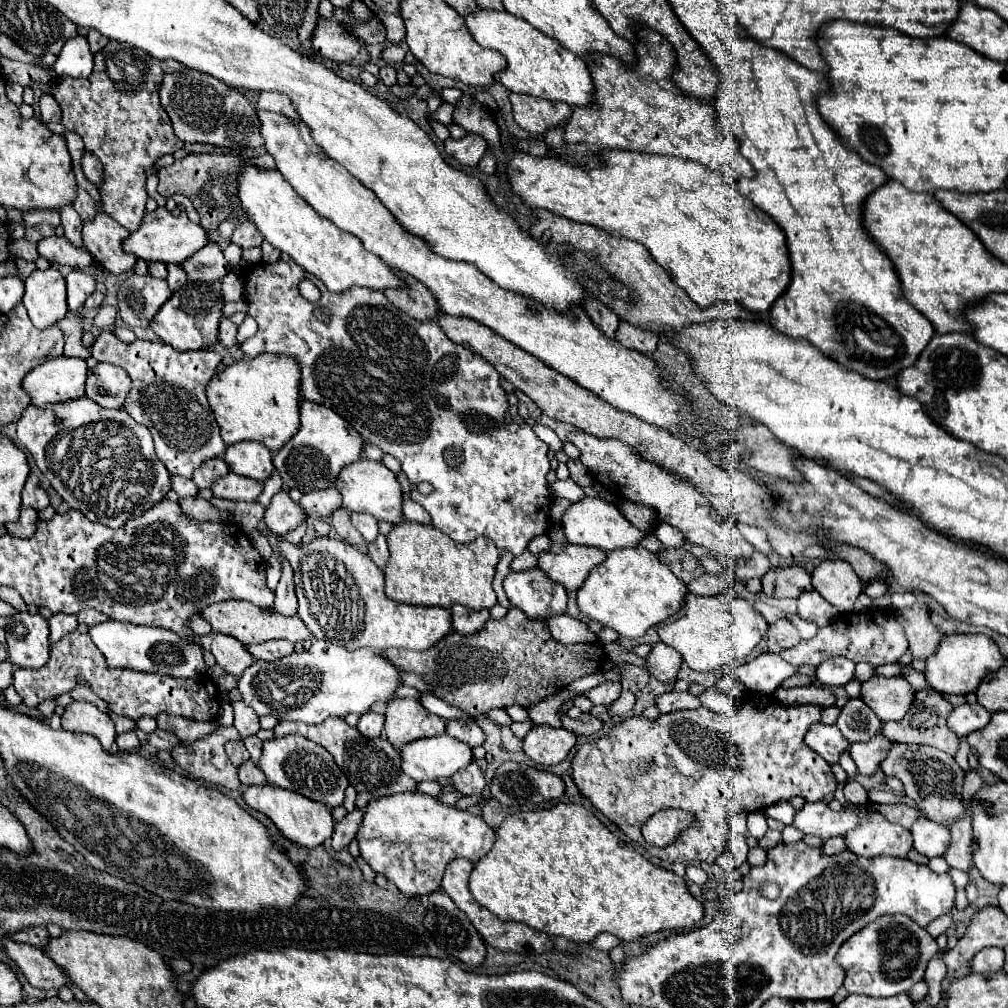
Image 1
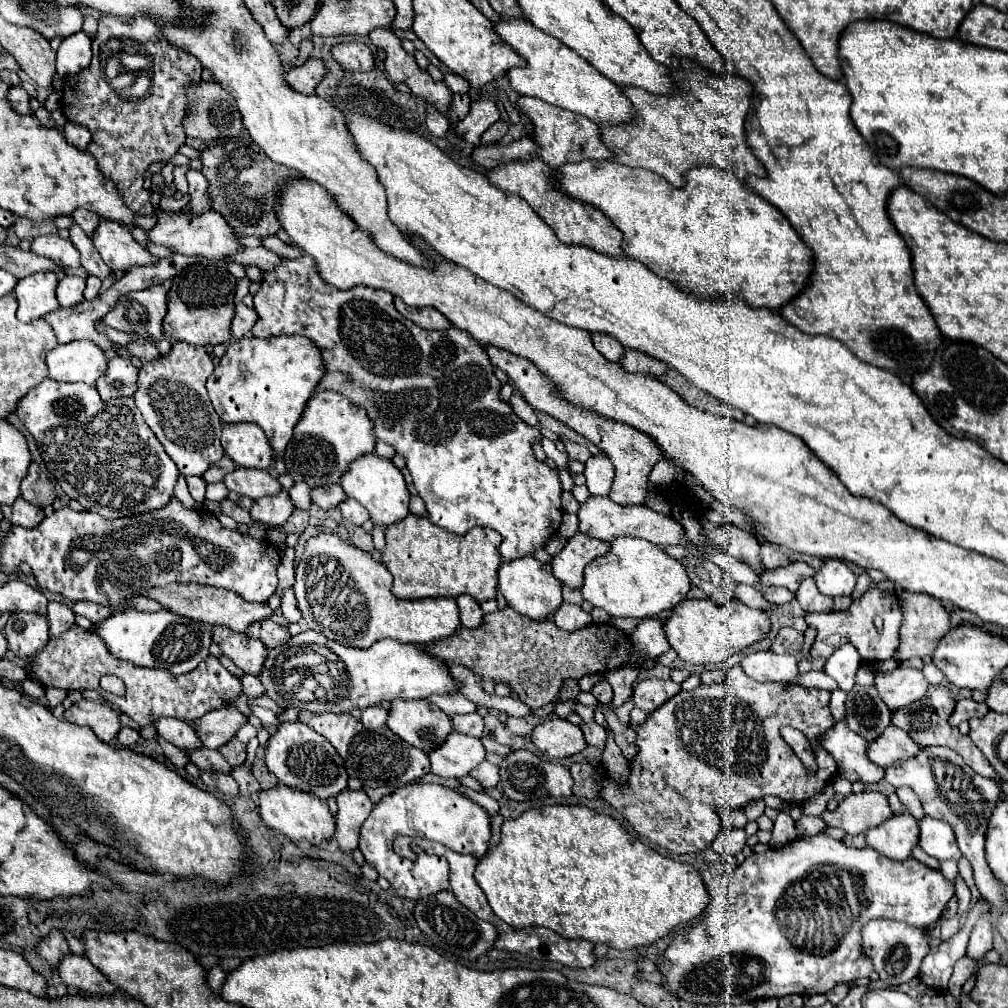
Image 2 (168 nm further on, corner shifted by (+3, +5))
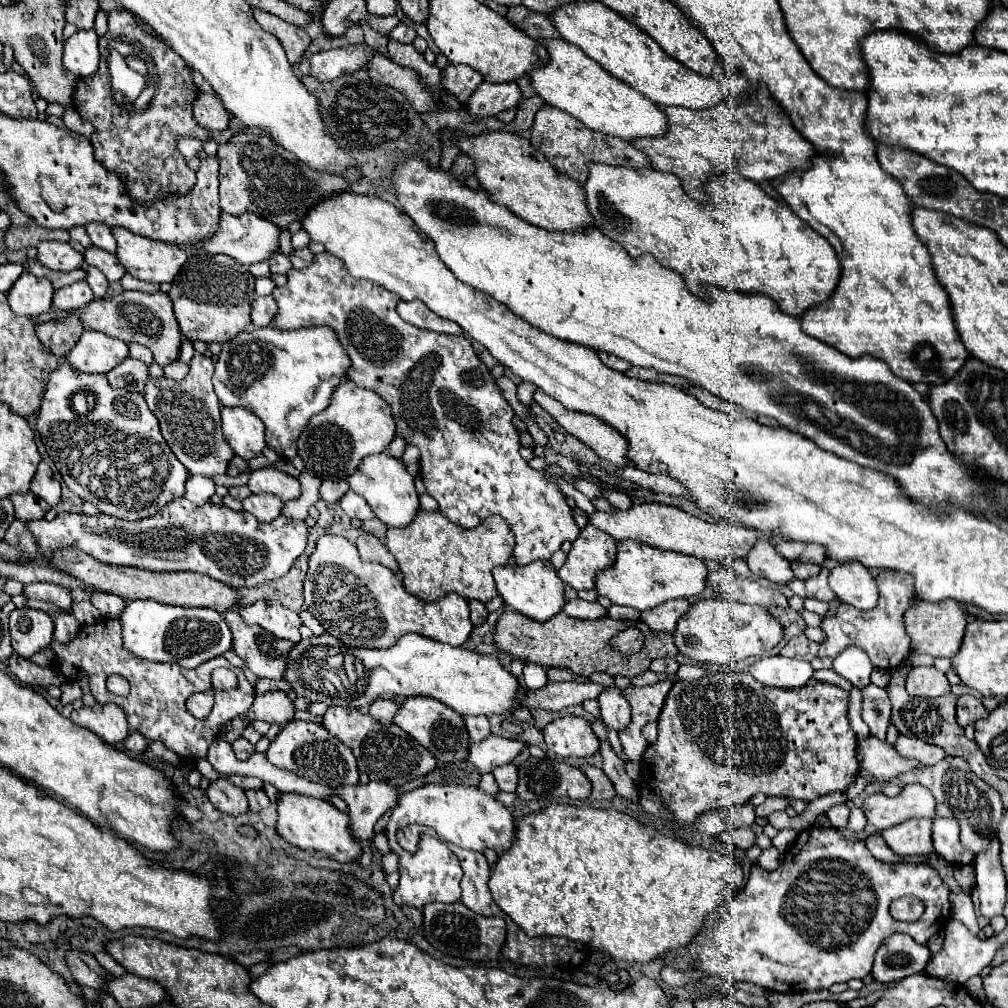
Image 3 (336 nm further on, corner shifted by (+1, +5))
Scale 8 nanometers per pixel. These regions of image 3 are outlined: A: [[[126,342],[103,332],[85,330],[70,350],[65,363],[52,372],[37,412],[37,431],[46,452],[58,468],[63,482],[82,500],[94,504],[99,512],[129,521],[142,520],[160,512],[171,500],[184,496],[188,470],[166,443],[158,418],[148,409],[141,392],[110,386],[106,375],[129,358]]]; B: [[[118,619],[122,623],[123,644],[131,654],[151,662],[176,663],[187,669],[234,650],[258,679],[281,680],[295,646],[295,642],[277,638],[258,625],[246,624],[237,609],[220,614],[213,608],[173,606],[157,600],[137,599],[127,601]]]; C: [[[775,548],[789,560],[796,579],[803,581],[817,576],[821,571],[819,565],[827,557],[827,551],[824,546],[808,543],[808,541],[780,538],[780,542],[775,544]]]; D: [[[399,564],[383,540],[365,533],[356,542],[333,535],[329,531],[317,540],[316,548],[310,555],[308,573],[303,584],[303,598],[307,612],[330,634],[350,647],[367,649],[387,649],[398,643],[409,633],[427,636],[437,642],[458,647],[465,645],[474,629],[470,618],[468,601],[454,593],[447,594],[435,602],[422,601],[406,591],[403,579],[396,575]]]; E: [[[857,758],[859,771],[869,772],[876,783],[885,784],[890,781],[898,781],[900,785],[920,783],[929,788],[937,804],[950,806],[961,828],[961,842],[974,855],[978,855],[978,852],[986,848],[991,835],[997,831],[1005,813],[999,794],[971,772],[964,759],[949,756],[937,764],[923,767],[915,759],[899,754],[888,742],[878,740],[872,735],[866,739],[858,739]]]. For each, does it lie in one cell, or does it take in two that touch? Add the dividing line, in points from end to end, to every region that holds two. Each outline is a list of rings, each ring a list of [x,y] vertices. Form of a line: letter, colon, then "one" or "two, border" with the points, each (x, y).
A: two, border (65, 363), (69, 363), (78, 371), (102, 373), (104, 375)
B: two, border (223, 614), (223, 620), (231, 632), (233, 649)
C: two, border (791, 563), (796, 560), (818, 565)
D: two, border (355, 542), (358, 553), (365, 560), (377, 561), (389, 567), (395, 573)
E: two, border (922, 766), (902, 773), (897, 780)

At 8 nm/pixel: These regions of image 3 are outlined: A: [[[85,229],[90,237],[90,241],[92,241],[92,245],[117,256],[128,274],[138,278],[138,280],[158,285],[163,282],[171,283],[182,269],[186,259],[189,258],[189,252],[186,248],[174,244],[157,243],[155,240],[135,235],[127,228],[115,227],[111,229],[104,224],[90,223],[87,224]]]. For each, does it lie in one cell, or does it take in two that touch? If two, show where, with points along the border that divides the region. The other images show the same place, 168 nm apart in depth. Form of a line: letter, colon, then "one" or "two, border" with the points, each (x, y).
A: two, border (112, 229), (112, 235), (116, 240), (115, 254)

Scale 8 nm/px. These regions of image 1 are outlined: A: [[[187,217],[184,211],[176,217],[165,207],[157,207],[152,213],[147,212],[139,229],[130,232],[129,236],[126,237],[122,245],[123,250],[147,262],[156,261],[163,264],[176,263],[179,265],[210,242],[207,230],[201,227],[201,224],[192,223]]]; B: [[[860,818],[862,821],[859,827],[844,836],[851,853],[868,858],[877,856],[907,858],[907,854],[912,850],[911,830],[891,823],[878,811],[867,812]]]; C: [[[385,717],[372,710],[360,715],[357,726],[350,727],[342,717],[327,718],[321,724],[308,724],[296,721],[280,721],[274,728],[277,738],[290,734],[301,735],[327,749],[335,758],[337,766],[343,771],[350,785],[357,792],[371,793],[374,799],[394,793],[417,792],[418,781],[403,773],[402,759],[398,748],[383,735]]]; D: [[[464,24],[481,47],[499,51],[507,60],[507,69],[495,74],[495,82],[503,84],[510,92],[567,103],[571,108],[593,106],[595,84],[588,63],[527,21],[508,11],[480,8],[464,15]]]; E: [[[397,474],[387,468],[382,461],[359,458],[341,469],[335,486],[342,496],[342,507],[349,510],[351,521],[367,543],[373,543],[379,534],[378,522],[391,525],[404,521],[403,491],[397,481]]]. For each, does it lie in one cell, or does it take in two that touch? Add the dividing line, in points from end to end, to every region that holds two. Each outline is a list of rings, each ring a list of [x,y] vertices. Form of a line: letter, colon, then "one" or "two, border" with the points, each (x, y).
A: one
B: one
C: two, border (356, 726), (365, 736), (370, 738), (382, 735)
D: one
E: two, border (350, 512), (366, 512), (378, 521)

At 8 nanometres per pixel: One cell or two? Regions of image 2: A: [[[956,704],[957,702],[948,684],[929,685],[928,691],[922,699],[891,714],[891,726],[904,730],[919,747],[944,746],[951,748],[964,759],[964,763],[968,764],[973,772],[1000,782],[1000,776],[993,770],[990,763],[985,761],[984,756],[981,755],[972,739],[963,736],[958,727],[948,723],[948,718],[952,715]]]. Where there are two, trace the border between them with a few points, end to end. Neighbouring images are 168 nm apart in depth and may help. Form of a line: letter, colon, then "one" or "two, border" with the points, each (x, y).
A: one

